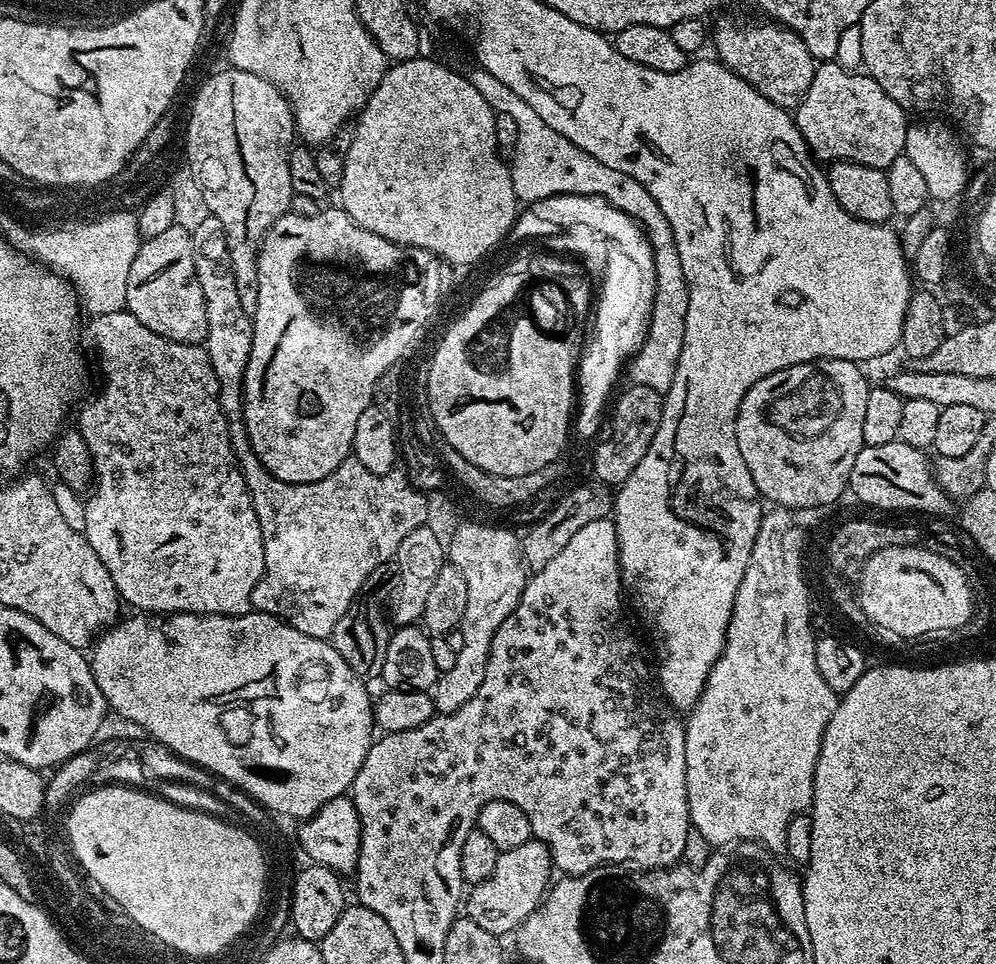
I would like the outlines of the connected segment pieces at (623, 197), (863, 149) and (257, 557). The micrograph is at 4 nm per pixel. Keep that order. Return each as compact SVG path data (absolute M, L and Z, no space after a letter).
M482 67L473 68L473 72L467 73L467 78L474 90L486 98L493 112L510 114L518 126L518 142L510 157L512 185L517 201L535 202L551 196L600 196L643 228L654 258L654 291L652 308L646 320L648 337L641 342L640 348L638 344L635 349L627 365L626 376L628 372L627 379L638 386L650 386L650 390L661 394L668 392L670 382L674 382L674 370L678 366L678 354L682 354L682 338L686 334L688 287L686 274L682 274L682 258L678 258L678 246L674 242L674 230L670 230L670 222L666 222L662 206L658 206L658 202L654 202L650 196L650 190L646 190L646 186L639 184L630 174L622 174L622 170L613 170L611 166L602 166L598 158L574 146L570 138L546 126L546 122L538 118L537 112L522 102L522 98L518 98L518 94L514 94L506 82L498 82L494 74Z
M824 62L817 67L816 73L814 74L814 82L810 82L810 90L806 90L806 98L802 98L802 102L794 110L794 119L798 130L802 134L802 138L808 143L808 149L816 157L817 161L820 162L849 160L850 162L858 162L862 166L874 166L875 168L886 170L890 166L890 162L894 162L894 158L905 155L904 147L906 146L906 134L910 120L904 108L898 106L898 102L894 102L894 98L890 98L890 94L886 94L886 90L882 90L882 86L878 86L878 82L874 82L872 76L860 70L857 70L857 72L847 72L840 65L840 62Z
M126 310L91 317L86 324L86 340L87 343L88 340L92 343L93 350L100 355L100 372L104 375L104 385L101 386L96 401L81 410L80 424L78 424L78 430L92 455L94 469L92 497L87 497L84 505L86 526L83 534L88 539L94 554L102 558L102 566L110 570L110 578L114 578L114 586L118 590L121 601L125 605L133 604L136 607L133 609L144 614L205 612L219 616L240 616L243 612L253 611L254 586L258 586L264 573L262 526L258 526L258 514L254 510L254 502L250 498L240 463L236 461L232 449L228 423L220 409L218 378L214 378L214 366L210 366L207 347L162 338L146 330L146 326L142 326L142 322L138 322L138 318L134 318L134 314Z

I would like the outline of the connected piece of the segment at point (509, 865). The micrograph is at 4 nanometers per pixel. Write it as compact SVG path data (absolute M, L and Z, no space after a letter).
M533 838L522 842L522 846L505 848L500 853L492 876L467 893L466 914L478 922L482 930L490 930L490 934L497 938L504 938L507 932L515 933L525 918L539 909L553 879L552 872L552 855L542 841Z

